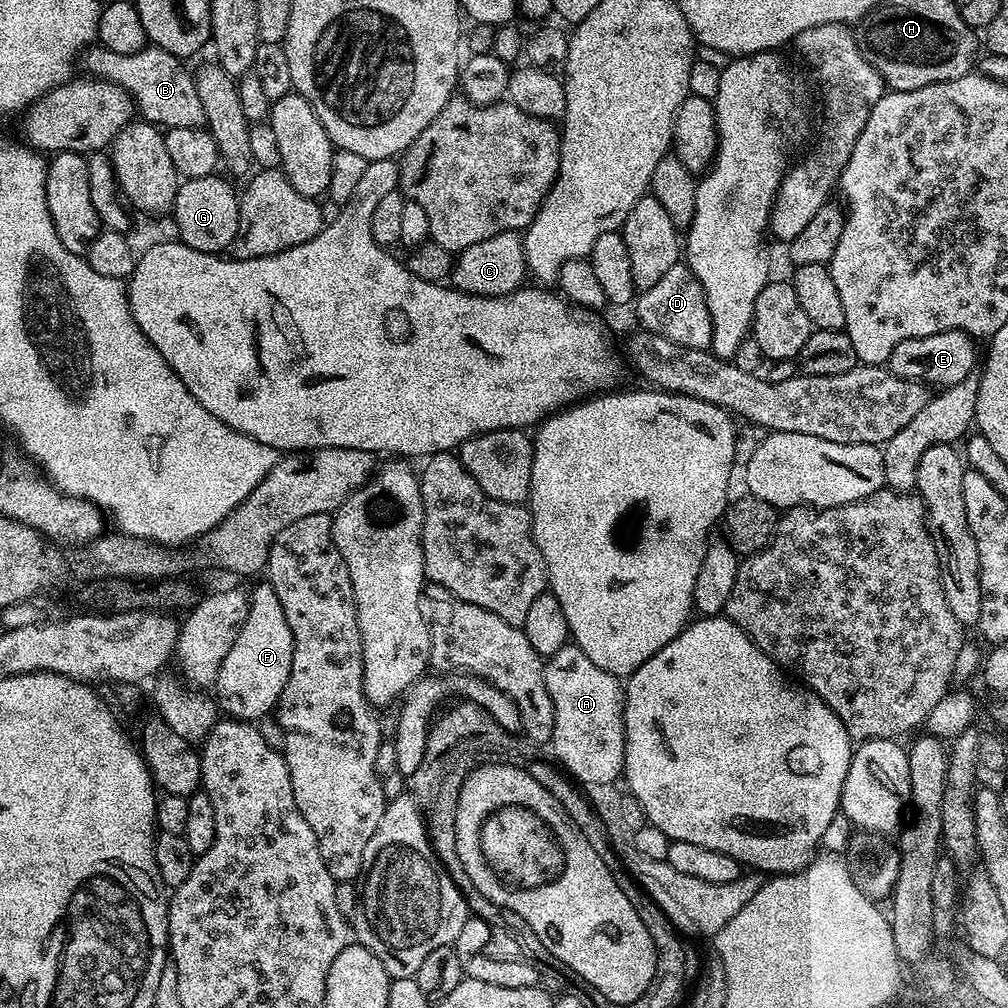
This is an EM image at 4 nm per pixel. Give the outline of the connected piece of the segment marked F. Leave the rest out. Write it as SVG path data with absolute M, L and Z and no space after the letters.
M261 582L256 589L251 589L248 600L246 620L217 672L214 699L225 717L259 722L279 704L282 690L290 678L292 635L282 602L278 602L278 594L274 594L271 584Z

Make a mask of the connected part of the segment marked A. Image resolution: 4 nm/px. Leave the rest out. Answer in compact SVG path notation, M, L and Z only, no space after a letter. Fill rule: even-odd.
M569 642L553 656L544 660L544 681L550 690L550 702L554 702L554 734L551 751L556 751L560 764L584 786L598 783L616 784L624 770L624 697L621 681L611 676L602 666L594 666L590 658L575 643Z

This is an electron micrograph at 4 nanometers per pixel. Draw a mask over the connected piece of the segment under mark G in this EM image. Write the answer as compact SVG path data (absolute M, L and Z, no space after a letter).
M220 174L184 180L176 189L175 216L182 243L199 252L223 253L231 249L238 234L240 202L237 189L232 189Z

